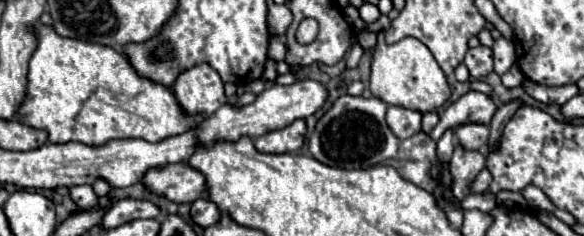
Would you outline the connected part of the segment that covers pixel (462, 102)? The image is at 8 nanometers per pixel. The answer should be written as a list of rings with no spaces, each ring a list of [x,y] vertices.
[[[469,91],[467,95],[459,97],[455,103],[451,103],[439,117],[439,123],[433,127],[433,131],[429,133],[435,141],[439,141],[439,137],[445,131],[453,131],[459,125],[465,123],[479,123],[479,125],[489,125],[493,113],[495,113],[495,103],[483,95],[483,93],[475,93]]]

